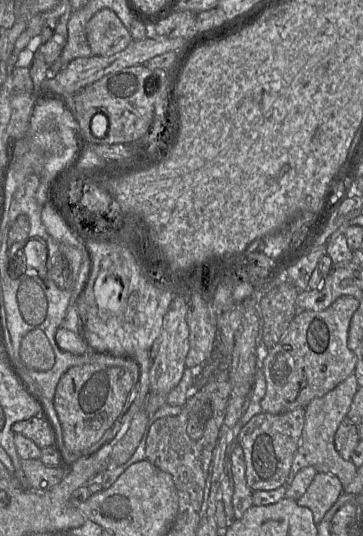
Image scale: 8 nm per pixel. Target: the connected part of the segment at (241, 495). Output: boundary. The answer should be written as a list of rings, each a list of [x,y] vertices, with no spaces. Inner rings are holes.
[[[237,443],[230,455],[231,472],[234,486],[232,495],[232,505],[234,509],[234,519],[240,519],[252,503],[253,490],[248,486],[246,480],[246,465],[242,447]]]

